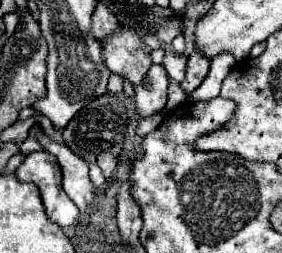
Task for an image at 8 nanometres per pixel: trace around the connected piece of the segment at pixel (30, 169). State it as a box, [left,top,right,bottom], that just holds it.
[16,152,78,226]

